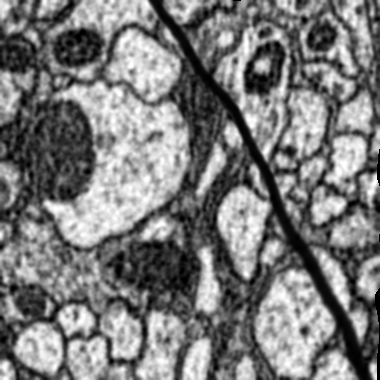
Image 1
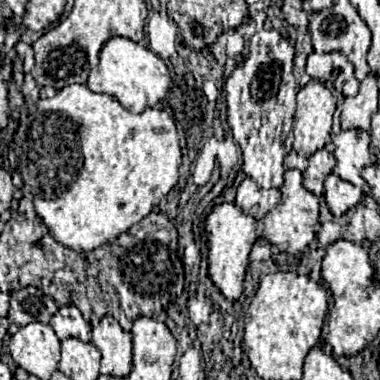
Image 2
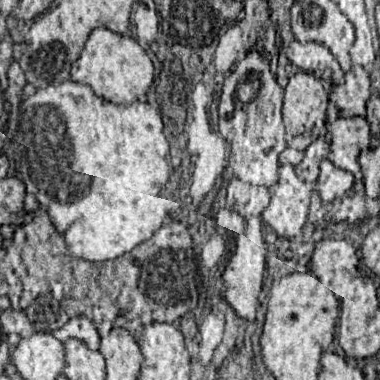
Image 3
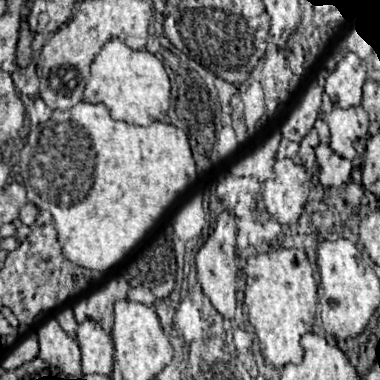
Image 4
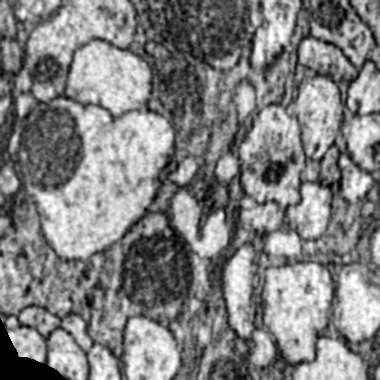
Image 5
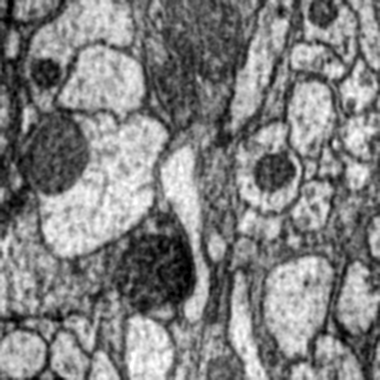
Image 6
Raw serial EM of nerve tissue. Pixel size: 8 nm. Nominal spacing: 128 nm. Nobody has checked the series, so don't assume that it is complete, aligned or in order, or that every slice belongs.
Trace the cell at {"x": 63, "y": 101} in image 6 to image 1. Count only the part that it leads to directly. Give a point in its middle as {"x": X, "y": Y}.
{"x": 137, "y": 60}

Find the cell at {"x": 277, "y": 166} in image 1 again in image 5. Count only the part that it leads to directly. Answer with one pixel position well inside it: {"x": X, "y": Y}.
{"x": 313, "y": 169}

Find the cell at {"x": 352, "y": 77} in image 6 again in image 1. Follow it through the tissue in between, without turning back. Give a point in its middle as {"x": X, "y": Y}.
{"x": 357, "y": 116}

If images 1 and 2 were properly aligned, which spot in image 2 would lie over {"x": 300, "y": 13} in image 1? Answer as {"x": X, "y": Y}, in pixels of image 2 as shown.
{"x": 314, "y": 9}

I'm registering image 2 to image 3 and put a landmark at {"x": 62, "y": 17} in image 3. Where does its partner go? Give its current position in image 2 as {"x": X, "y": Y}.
{"x": 73, "y": 26}

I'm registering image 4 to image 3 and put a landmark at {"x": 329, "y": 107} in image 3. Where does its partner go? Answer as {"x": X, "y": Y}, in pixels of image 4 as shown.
{"x": 324, "y": 97}

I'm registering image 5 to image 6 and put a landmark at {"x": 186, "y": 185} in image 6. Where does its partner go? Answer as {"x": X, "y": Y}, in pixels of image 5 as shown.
{"x": 187, "y": 186}

